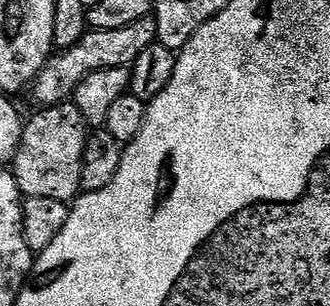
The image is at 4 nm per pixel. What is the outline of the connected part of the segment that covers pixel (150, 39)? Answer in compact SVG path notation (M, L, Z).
M152 18L139 22L131 22L131 26L123 26L123 30L103 30L102 32L86 31L84 38L75 46L58 51L47 63L45 69L37 75L31 85L31 93L38 100L38 105L52 106L64 104L72 97L73 91L87 78L87 74L95 74L95 70L111 70L112 68L129 68L157 39L157 27Z

